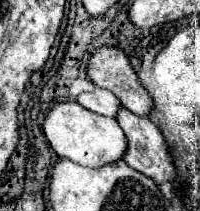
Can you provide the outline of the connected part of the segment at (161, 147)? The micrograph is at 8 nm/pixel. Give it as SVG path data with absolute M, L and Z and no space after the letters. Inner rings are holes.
M127 108L119 110L117 122L129 140L125 162L157 184L173 182L177 168L161 130L149 118L139 118Z

